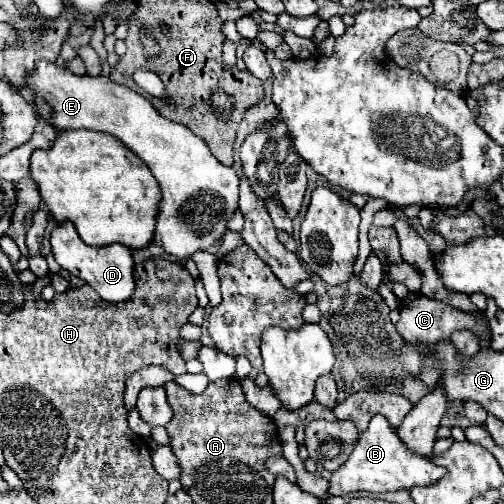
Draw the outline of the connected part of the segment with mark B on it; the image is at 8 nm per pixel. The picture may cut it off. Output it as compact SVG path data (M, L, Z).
M375 415L367 427L367 431L359 433L359 439L353 447L353 453L349 459L331 473L329 477L329 495L341 495L347 497L351 491L369 491L369 493L387 493L387 491L399 491L399 489L411 489L413 485L433 485L441 475L447 471L443 467L437 467L431 457L421 457L411 453L403 441L397 437L397 431L389 427L385 417Z

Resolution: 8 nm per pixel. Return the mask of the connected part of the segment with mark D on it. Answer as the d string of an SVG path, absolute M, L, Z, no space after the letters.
M65 221L51 231L51 253L61 269L69 271L75 277L81 277L87 285L91 285L105 301L127 301L133 295L135 279L133 279L133 257L125 245L109 245L109 247L91 247L81 241L73 223Z

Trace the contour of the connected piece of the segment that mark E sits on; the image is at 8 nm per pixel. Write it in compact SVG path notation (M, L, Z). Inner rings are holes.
M39 61L37 69L29 73L25 79L25 85L29 91L33 91L35 97L43 97L45 103L51 109L51 127L55 131L69 131L69 129L89 129L89 131L101 131L109 133L115 139L119 139L129 151L133 151L153 173L157 179L163 199L161 199L161 211L157 215L157 233L155 233L155 243L165 249L165 253L173 255L177 261L187 261L193 257L197 251L207 251L223 233L227 231L227 221L233 217L237 209L237 199L239 199L239 177L235 175L233 167L227 167L219 163L211 153L209 147L185 125L177 125L165 117L161 117L153 105L141 97L139 93L131 91L125 85L117 85L107 77L77 77L71 71L59 67L57 63L51 61ZM197 199L197 205L187 205L189 201Z

